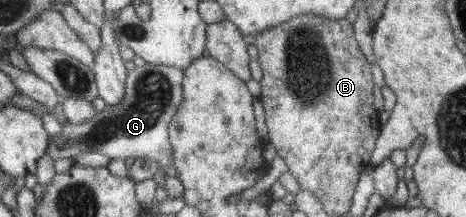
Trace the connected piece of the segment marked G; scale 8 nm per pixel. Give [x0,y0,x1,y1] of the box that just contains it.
[48,62,184,170]

